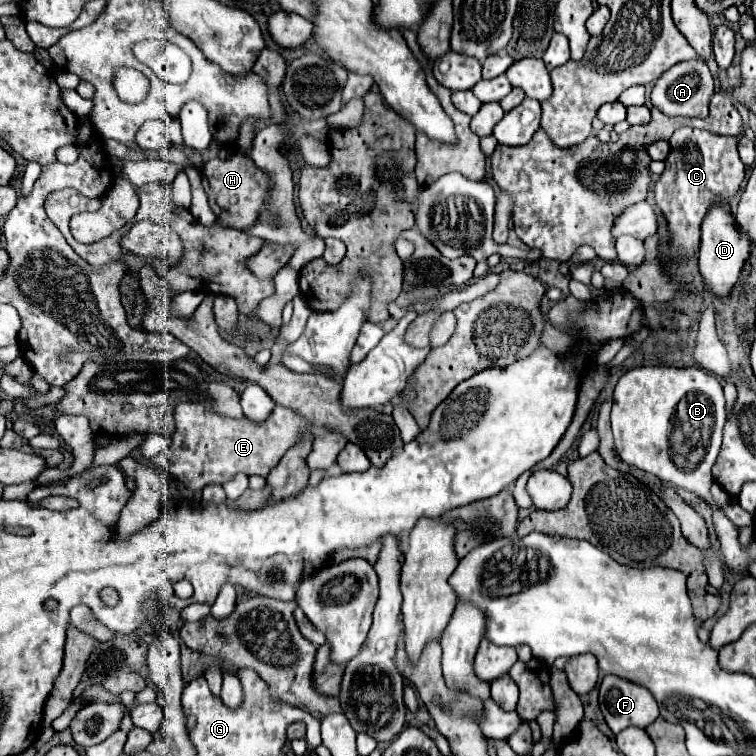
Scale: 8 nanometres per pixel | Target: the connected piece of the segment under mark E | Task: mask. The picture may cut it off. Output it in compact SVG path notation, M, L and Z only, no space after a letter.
M180 404L176 406L176 432L170 446L154 458L154 462L174 474L190 490L202 490L210 482L224 484L232 480L238 472L268 476L268 472L280 462L286 450L298 442L300 434L312 430L312 426L290 408L276 406L270 418L262 424L254 424L248 418L234 420L214 414L208 406L202 404Z

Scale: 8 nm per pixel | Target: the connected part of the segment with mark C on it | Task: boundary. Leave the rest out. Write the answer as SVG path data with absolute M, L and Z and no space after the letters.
M678 128L670 138L670 154L666 158L666 170L654 184L656 206L666 218L670 234L670 250L678 254L678 260L688 260L698 254L700 224L708 210L716 202L730 204L740 190L746 176L746 166L740 162L734 136L718 136L708 130Z

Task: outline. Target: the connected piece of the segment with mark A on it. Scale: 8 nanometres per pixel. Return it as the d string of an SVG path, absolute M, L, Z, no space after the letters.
M686 60L678 62L670 70L666 70L652 90L652 104L666 116L696 116L706 118L708 116L708 104L714 94L714 80L708 70L708 66L702 60Z

